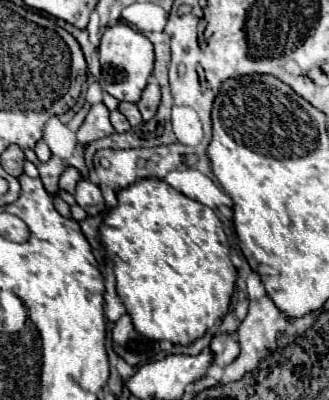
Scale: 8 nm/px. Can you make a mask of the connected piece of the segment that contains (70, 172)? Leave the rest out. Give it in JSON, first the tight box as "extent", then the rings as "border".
{"extent":[59,167,81,193],"border":[[[65,167],[65,171],[63,171],[61,177],[59,177],[59,187],[61,187],[63,191],[73,193],[79,179],[81,179],[81,173],[79,173],[75,167]]]}

